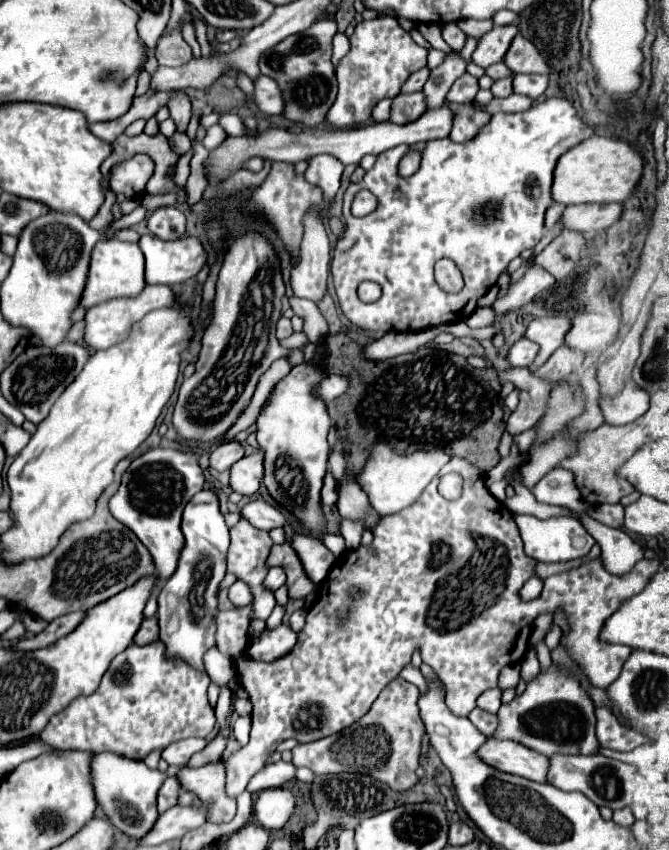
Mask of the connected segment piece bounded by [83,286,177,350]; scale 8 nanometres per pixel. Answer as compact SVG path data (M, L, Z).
M145 286L141 290L141 294L137 294L135 298L113 298L113 300L101 302L97 306L91 306L85 312L83 342L89 350L105 350L105 348L113 346L115 342L119 342L121 338L125 338L131 324L139 322L151 310L163 308L163 306L177 306L177 296L173 294L173 290L169 286Z

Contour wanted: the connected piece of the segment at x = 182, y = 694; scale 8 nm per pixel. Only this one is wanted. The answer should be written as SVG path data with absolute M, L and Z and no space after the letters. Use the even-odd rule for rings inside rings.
M155 640L145 646L131 644L121 654L113 658L109 670L105 672L99 688L89 696L79 696L65 710L55 714L41 732L41 740L53 750L91 750L105 752L113 750L131 760L143 760L151 750L165 748L171 742L199 736L211 736L215 728L215 710L207 702L209 676L189 666L183 658L169 658L165 654L165 644Z

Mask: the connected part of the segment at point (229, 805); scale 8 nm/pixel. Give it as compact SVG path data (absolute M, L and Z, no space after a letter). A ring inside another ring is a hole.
M219 762L199 768L181 768L177 780L207 806L207 822L229 822L235 816L235 800L225 798L225 770Z

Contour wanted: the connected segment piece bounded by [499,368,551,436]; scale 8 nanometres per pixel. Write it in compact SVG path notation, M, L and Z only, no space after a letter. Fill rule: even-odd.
M509 368L505 372L499 372L499 382L513 382L519 390L519 406L507 420L507 432L511 436L517 436L529 430L545 412L551 384L533 378L529 368Z

